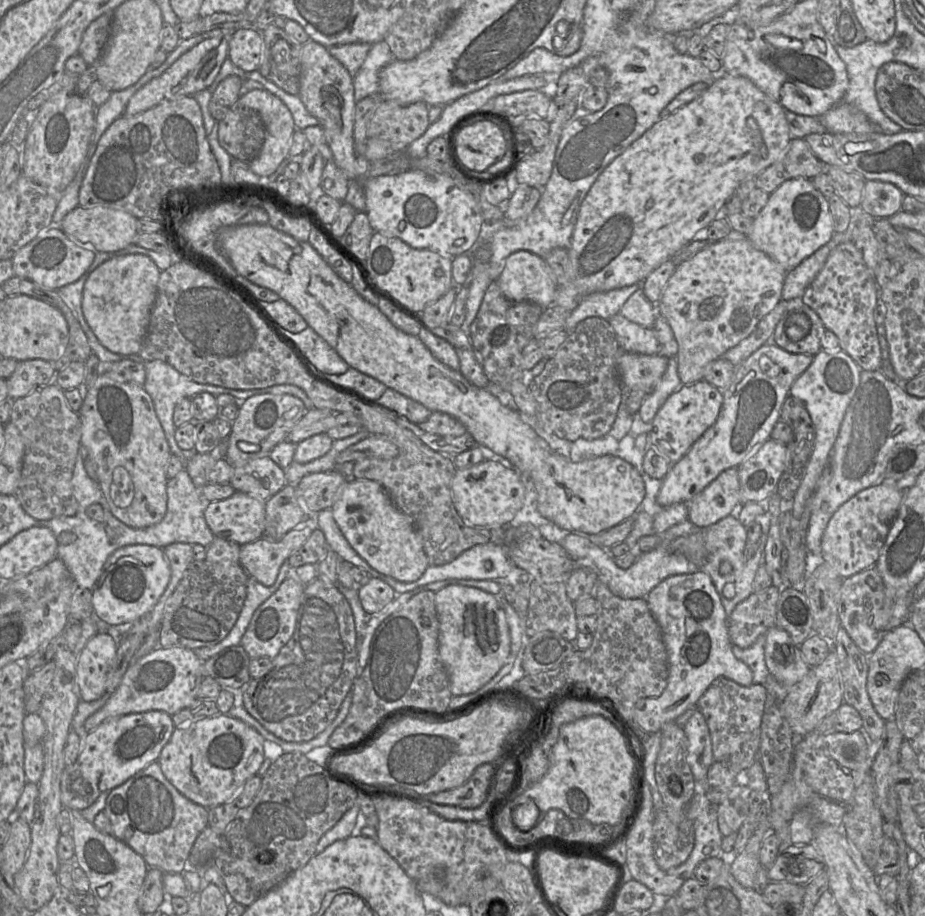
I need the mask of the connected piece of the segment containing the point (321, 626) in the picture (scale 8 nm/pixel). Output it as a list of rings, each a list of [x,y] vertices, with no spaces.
[[[329,549],[325,558],[318,563],[318,577],[305,585],[294,633],[272,659],[271,671],[241,686],[244,688],[243,707],[247,712],[266,730],[286,742],[307,742],[323,732],[336,718],[358,677],[359,636],[350,604],[336,587],[339,560],[339,555]]]

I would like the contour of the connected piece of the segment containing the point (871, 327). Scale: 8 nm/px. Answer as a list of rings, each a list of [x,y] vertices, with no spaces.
[[[852,241],[841,243],[831,250],[823,268],[806,288],[801,299],[804,304],[817,313],[825,328],[838,337],[841,350],[846,352],[861,370],[880,370],[882,353],[874,318],[878,304],[878,286],[873,271],[867,267],[862,253]]]

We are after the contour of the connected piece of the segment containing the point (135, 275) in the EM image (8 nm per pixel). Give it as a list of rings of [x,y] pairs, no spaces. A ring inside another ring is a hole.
[[[145,255],[114,257],[98,266],[84,284],[82,311],[98,341],[119,355],[138,354],[147,333],[161,271]]]

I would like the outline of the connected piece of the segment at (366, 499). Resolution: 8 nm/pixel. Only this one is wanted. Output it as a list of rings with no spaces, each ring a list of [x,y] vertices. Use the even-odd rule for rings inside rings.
[[[347,479],[331,509],[351,547],[381,574],[409,583],[417,581],[429,567],[422,538],[412,518],[396,508],[380,483],[367,479]]]

